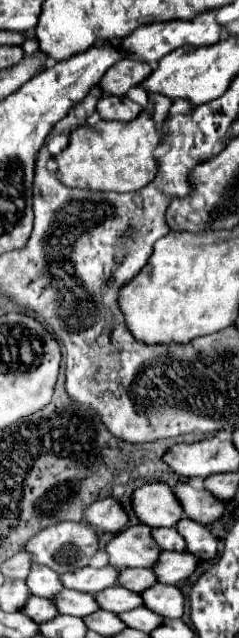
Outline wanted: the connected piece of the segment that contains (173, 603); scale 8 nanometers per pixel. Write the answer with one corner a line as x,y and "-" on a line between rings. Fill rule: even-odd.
156,583
148,591
142,591
140,597
144,599
144,607
162,619
178,619
184,613
184,597
176,585

